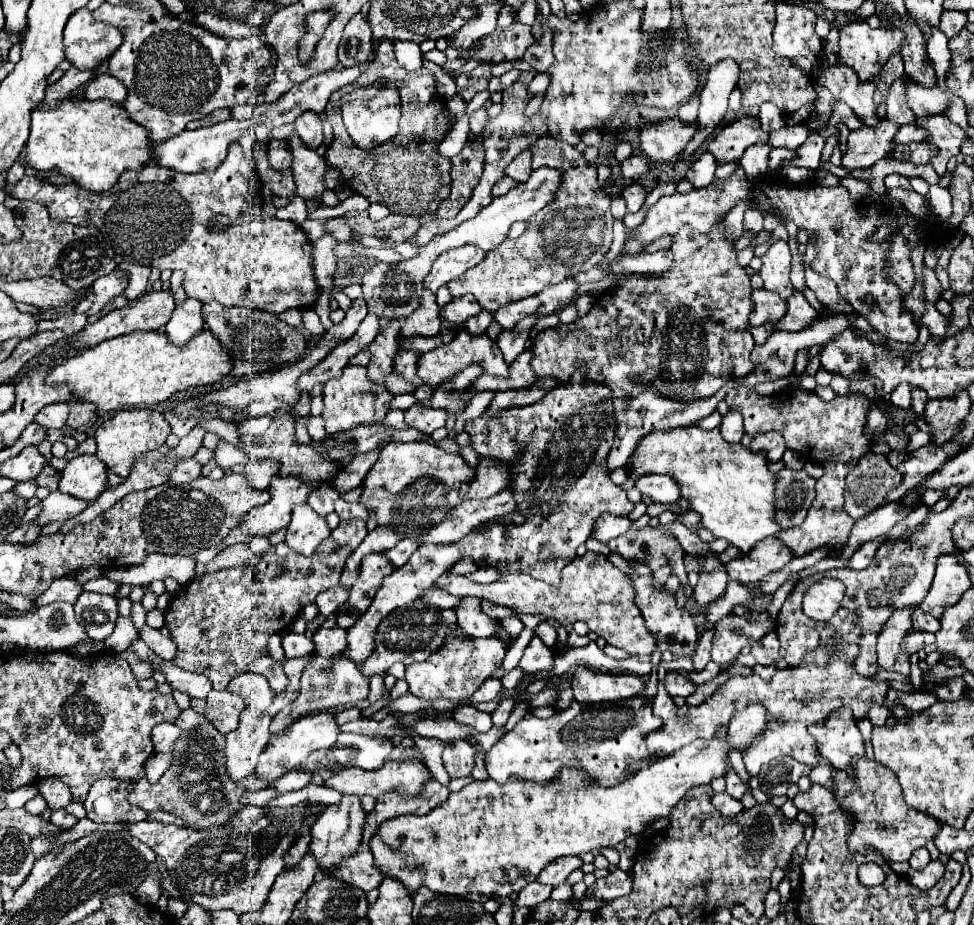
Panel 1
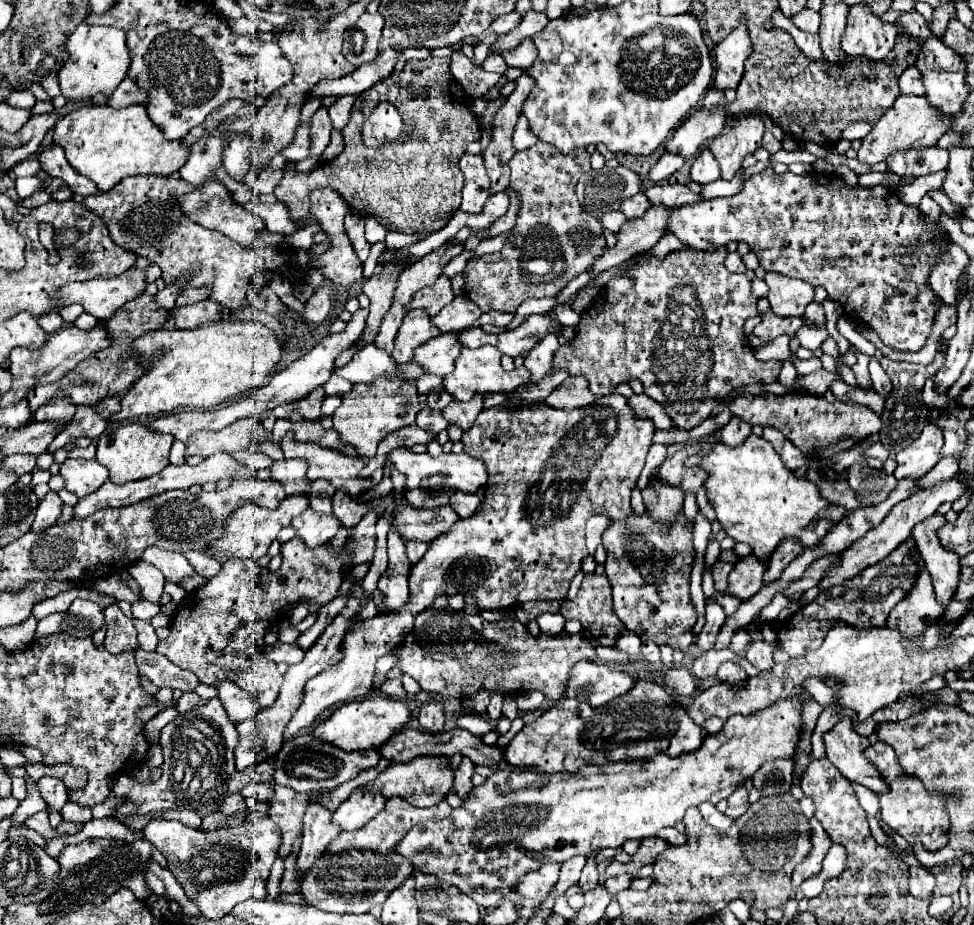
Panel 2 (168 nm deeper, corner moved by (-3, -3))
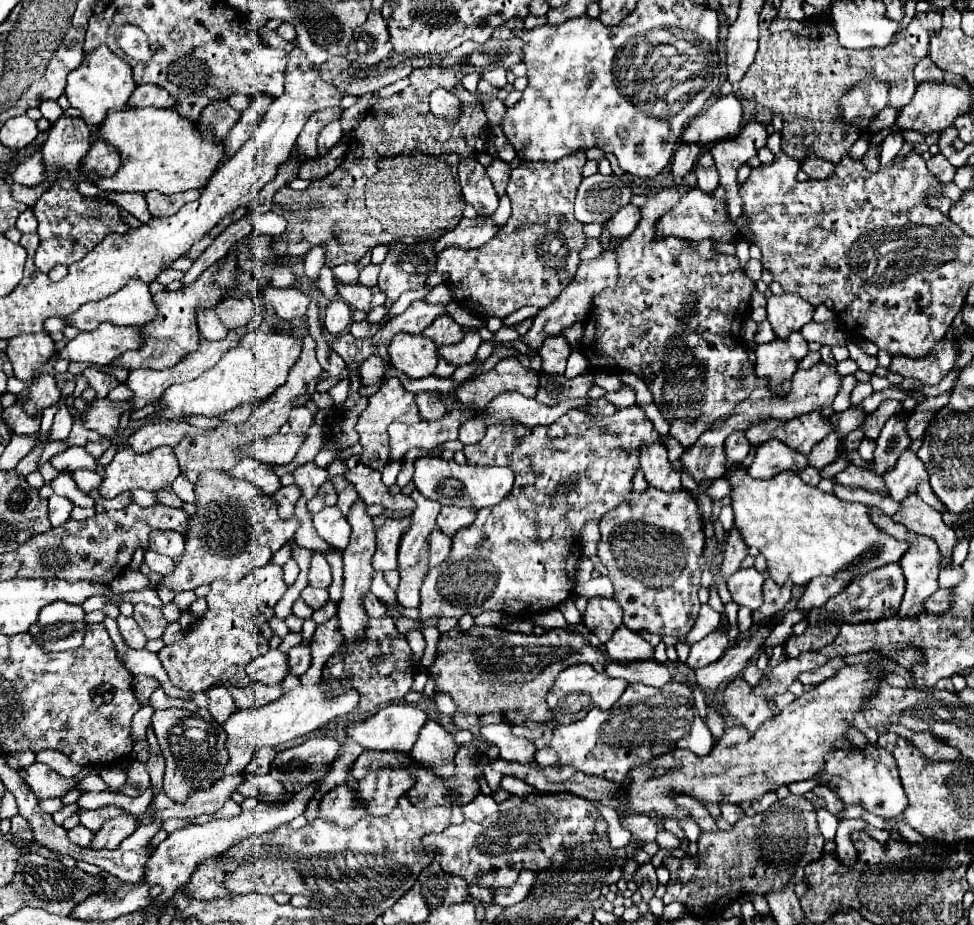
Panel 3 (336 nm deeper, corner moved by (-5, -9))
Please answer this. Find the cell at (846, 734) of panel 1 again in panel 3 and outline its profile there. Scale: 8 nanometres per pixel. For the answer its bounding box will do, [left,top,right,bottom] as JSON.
[788,727,907,819]

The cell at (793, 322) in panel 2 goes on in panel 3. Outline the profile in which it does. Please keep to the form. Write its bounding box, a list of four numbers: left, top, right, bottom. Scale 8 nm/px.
[755,331,807,397]

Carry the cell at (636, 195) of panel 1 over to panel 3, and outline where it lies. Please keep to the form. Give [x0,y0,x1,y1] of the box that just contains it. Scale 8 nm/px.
[605,205,641,241]

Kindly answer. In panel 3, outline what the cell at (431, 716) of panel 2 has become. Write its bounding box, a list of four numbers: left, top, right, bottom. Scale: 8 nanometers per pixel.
[411,721,457,779]

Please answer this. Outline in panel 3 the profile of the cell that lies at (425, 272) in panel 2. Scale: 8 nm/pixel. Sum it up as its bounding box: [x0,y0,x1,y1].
[435,215,499,251]

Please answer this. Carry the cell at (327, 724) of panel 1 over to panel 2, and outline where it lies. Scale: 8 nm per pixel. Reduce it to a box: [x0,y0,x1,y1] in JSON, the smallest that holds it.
[311,697,411,751]

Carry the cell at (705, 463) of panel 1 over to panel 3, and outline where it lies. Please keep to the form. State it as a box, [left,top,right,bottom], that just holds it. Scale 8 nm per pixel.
[725,465,909,587]

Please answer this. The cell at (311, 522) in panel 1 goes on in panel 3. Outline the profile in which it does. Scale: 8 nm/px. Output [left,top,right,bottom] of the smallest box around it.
[313,507,351,549]

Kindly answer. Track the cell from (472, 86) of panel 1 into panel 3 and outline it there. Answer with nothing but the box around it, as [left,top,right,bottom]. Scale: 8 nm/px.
[483,67,507,87]

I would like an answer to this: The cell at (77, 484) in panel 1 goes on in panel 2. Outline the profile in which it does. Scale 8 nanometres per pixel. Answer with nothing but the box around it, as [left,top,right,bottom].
[61,459,109,499]

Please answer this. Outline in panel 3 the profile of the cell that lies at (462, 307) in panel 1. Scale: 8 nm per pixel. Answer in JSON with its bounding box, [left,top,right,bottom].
[421,315,463,347]

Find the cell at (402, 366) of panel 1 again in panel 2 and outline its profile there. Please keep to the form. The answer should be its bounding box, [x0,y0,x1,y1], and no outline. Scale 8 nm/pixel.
[413,333,461,375]

